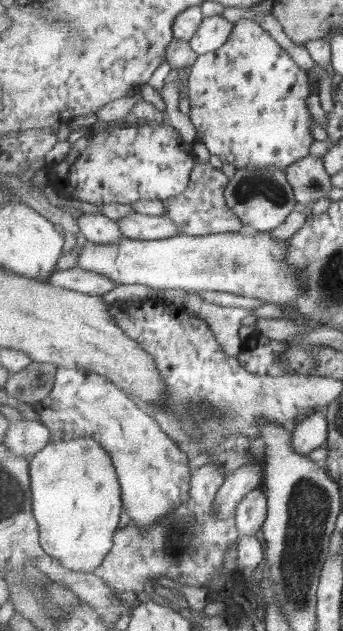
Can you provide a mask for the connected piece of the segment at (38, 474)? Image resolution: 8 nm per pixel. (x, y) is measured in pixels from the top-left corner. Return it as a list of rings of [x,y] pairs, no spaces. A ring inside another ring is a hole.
[[[93,439],[55,441],[30,459],[33,513],[39,524],[43,549],[71,571],[95,573],[114,548],[114,537],[123,515],[122,489],[114,462],[103,445]]]

